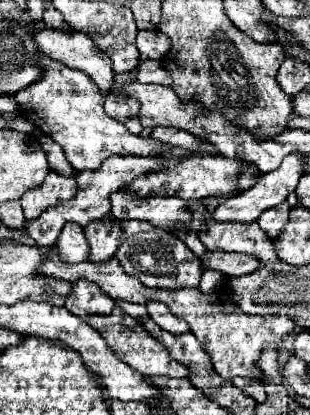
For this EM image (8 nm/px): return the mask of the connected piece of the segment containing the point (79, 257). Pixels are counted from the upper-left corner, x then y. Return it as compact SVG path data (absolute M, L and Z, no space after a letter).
M66 223L62 227L62 233L58 235L58 255L66 263L82 263L88 259L88 241L84 237L84 231L78 223Z

